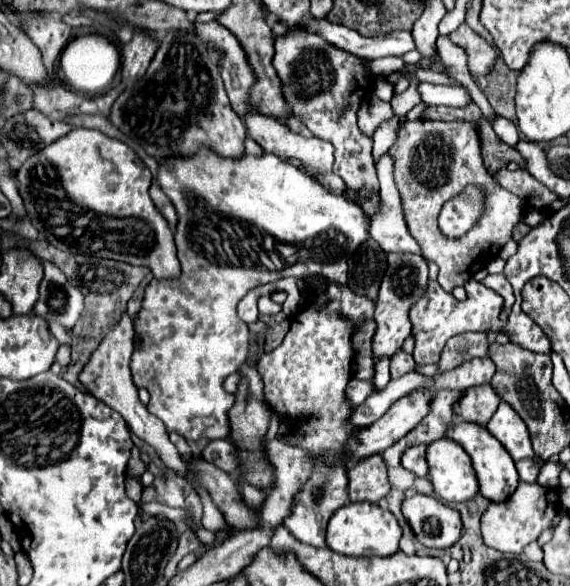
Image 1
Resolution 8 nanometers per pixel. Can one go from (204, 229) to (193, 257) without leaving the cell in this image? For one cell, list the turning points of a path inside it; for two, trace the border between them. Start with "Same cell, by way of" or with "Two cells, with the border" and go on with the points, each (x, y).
Same cell, by way of (195, 243)

